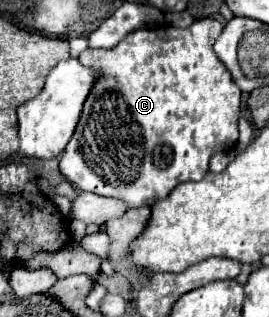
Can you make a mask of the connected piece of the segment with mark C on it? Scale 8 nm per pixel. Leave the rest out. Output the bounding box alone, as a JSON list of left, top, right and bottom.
[60,18,240,208]

